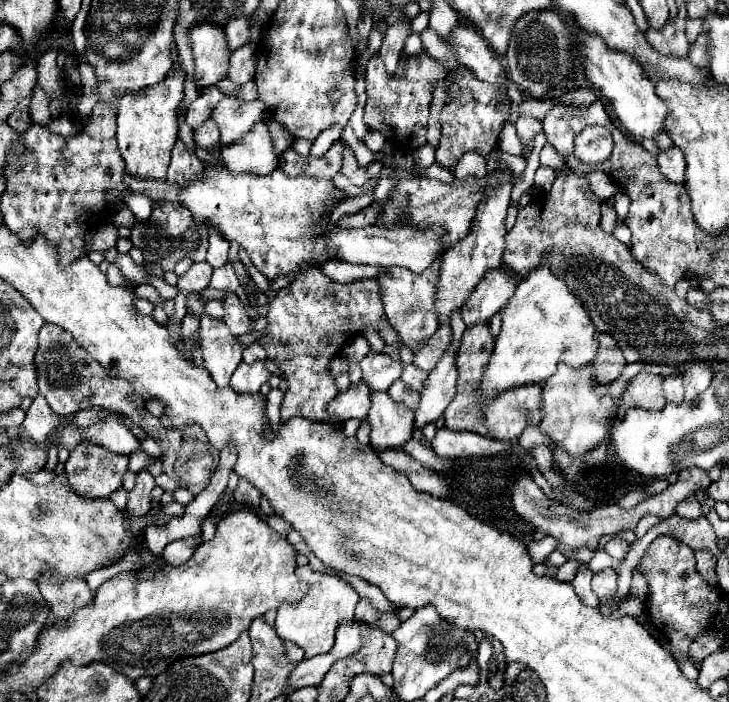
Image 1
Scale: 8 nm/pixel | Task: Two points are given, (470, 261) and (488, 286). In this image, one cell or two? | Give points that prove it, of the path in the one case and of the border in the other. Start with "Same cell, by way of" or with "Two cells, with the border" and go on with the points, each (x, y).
Two cells, with the border (460, 311), (467, 302), (467, 299), (470, 299), (471, 293), (476, 289), (479, 281), (490, 270), (500, 268)

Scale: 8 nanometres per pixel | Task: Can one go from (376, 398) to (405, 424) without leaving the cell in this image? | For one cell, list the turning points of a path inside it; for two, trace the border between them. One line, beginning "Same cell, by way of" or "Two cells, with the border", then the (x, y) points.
Same cell, by way of (392, 415)

